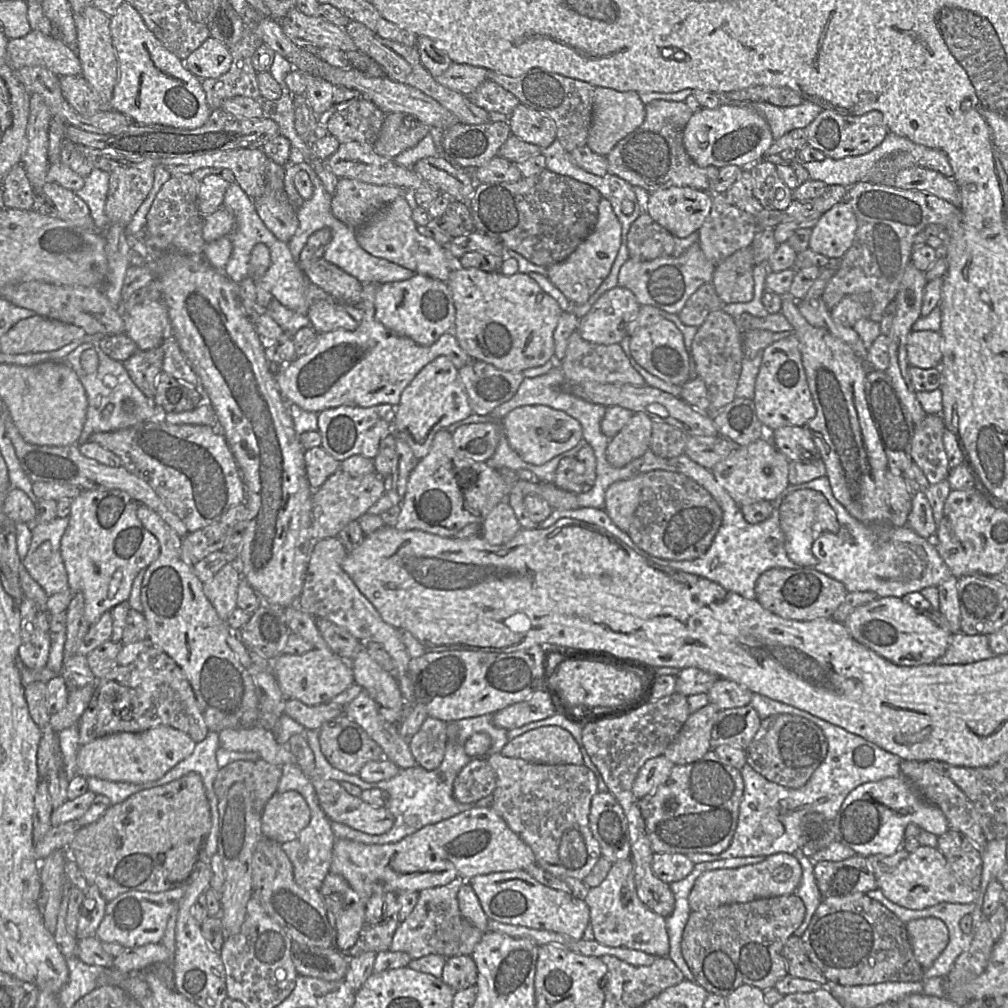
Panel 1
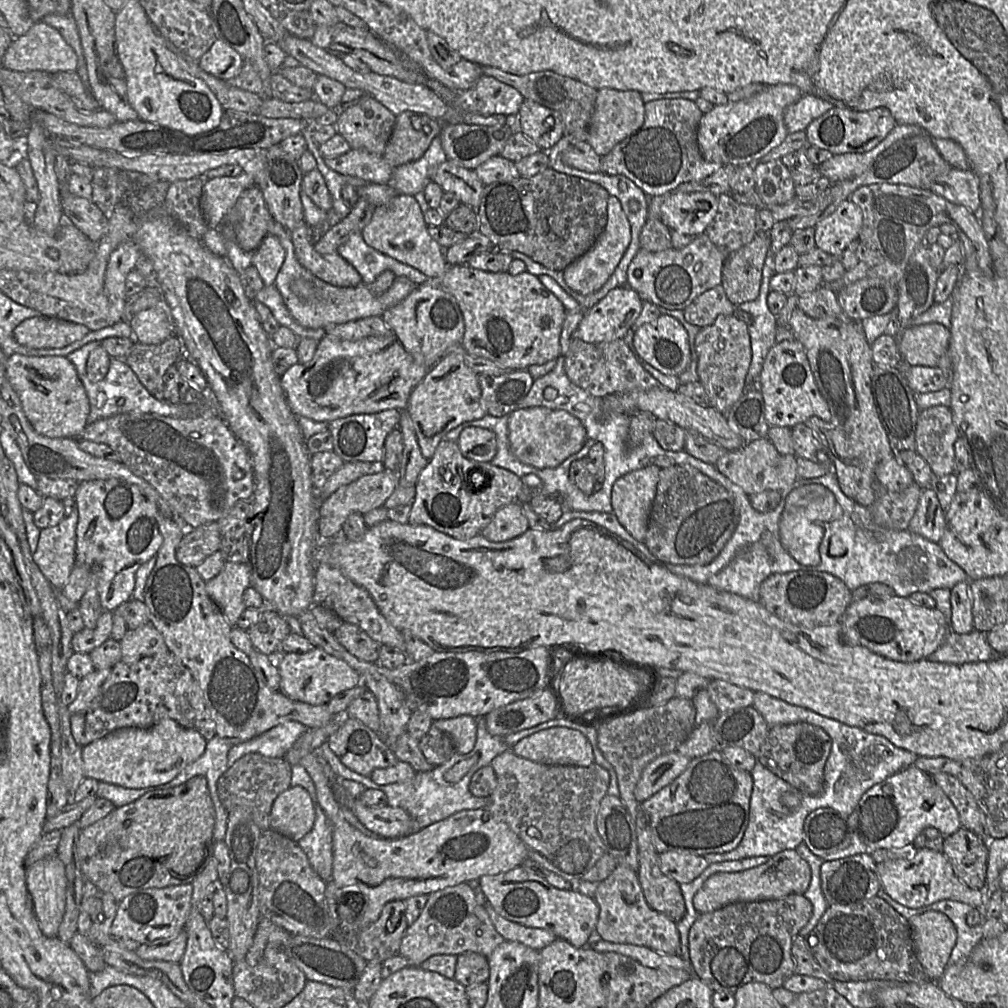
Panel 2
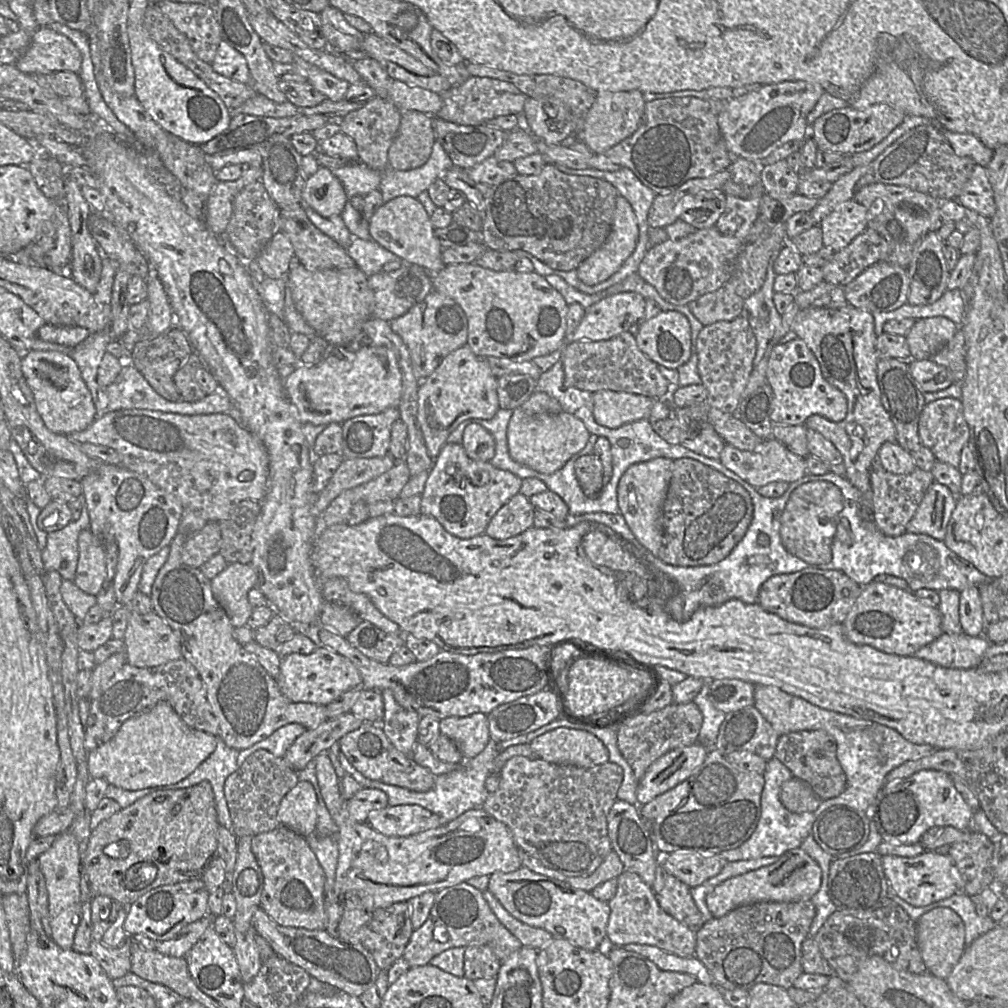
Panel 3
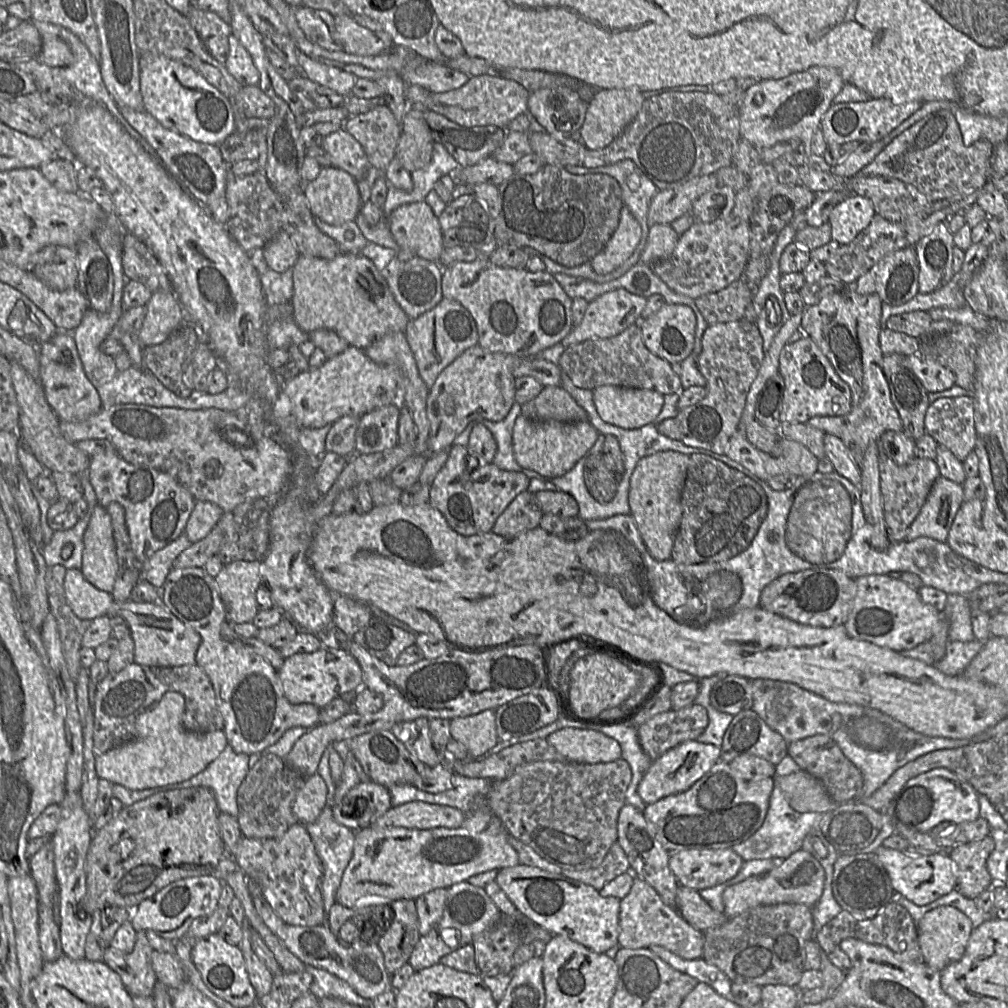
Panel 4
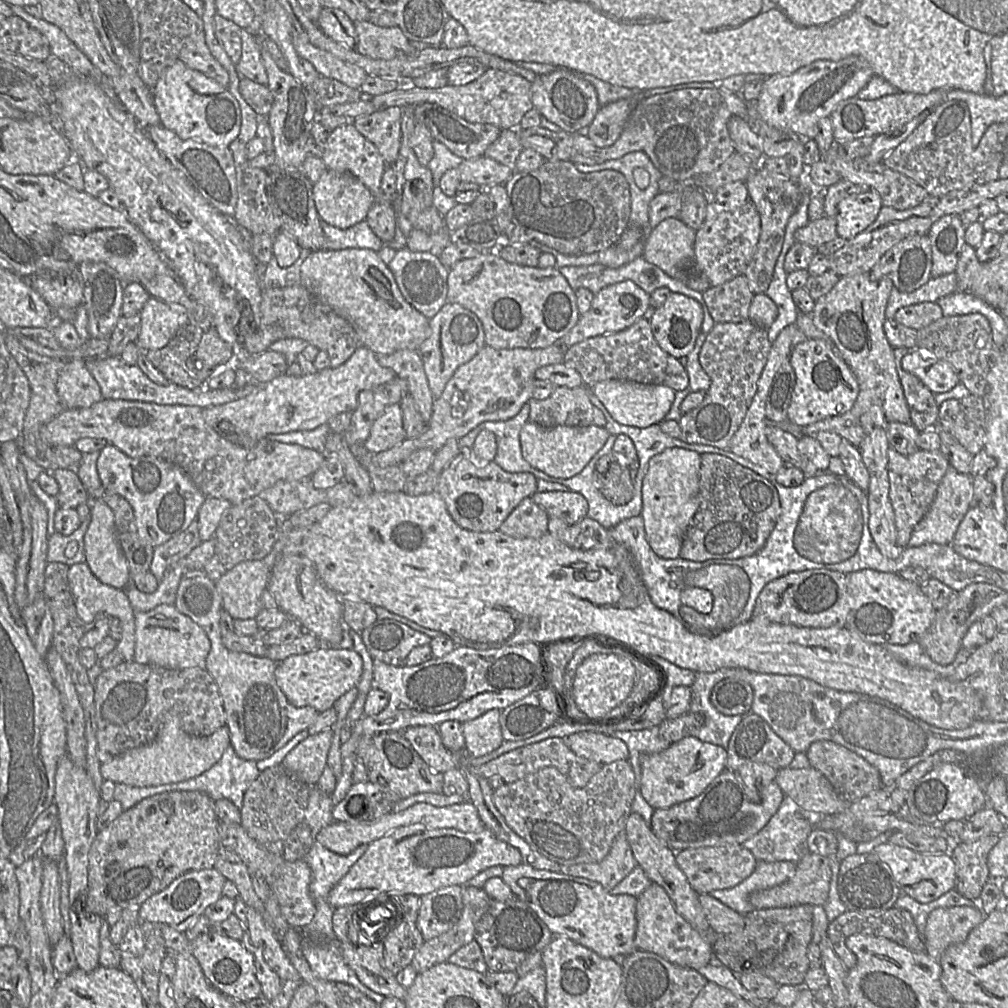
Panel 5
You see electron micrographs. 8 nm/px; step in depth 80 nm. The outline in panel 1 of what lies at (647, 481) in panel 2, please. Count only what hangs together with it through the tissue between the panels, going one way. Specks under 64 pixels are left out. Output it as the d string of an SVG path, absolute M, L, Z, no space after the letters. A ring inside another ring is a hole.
M643 475L613 483L605 493L604 510L622 531L628 531L639 504Z

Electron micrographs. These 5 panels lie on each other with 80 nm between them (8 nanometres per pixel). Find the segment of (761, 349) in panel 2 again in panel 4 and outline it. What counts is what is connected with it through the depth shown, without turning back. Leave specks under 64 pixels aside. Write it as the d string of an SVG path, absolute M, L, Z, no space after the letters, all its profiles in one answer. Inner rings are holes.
M791 222L781 230L770 255L768 272L759 285L754 288L752 295L751 303L757 313L754 322L763 338L764 352L769 348L779 329L791 316L784 302L784 292L780 288L782 273L779 261L784 249L795 241L797 230L799 229L796 229Z

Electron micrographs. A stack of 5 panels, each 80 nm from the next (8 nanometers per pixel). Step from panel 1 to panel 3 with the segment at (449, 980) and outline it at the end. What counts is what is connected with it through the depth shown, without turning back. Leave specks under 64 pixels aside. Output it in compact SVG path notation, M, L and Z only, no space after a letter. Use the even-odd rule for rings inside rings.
M474 945L466 947L464 954L464 977L472 981L496 979L502 962L488 946Z

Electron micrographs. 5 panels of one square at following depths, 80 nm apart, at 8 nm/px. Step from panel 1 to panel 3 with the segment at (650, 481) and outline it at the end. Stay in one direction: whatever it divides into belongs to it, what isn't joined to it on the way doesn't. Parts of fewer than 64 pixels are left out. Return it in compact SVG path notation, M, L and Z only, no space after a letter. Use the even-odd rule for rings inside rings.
M692 458L674 460L662 509L663 540L657 557L674 566L717 563L744 537L752 516L751 496L741 484Z

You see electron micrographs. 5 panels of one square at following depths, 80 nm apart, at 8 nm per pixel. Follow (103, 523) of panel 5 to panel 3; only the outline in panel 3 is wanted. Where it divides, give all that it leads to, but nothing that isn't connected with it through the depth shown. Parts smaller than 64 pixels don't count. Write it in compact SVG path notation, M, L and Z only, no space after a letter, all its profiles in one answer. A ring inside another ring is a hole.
M89 528L80 533L78 544L79 557L73 582L82 591L96 596L107 577L105 546Z

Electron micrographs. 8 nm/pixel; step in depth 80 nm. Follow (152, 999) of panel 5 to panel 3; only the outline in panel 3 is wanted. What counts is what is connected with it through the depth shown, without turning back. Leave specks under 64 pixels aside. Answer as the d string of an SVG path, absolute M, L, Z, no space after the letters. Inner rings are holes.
M93 940L89 955L93 956L106 974L113 980L131 972L132 942L126 940L120 947L105 946Z

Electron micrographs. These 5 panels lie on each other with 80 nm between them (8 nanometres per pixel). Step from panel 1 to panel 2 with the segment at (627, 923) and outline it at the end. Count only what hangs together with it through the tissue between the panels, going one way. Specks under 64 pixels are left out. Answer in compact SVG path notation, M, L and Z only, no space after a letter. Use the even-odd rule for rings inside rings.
M618 865L607 879L600 882L594 900L600 909L596 932L602 940L643 946L660 954L680 956L677 923L648 905L637 873L628 866Z

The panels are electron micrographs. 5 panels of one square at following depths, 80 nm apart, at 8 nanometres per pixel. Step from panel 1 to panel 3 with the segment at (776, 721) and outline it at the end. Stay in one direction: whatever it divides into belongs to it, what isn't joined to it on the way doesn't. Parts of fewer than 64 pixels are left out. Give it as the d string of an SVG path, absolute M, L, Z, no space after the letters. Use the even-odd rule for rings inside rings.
M824 730L780 735L774 757L791 771L793 777L807 782L821 800L837 797L846 788L846 775L837 759L836 741Z

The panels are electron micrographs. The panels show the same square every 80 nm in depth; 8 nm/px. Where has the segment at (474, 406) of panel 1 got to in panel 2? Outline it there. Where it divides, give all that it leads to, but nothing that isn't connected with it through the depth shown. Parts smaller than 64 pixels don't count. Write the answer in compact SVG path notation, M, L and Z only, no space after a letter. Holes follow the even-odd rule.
M513 370L499 376L478 374L481 396L487 414L509 415L529 392L534 378L525 370Z

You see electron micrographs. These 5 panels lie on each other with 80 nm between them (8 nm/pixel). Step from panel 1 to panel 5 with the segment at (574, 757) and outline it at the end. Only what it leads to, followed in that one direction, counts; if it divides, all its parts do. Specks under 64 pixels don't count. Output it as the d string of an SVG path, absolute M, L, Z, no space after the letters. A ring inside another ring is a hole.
M582 731L562 739L576 755L600 764L626 760L629 756L625 742L603 733Z

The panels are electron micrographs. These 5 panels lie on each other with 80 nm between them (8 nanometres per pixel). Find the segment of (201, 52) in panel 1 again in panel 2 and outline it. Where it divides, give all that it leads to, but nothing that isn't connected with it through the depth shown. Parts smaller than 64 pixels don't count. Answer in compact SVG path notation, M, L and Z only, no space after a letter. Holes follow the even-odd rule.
M216 39L197 62L208 74L221 80L229 80L240 73L243 58L226 43Z

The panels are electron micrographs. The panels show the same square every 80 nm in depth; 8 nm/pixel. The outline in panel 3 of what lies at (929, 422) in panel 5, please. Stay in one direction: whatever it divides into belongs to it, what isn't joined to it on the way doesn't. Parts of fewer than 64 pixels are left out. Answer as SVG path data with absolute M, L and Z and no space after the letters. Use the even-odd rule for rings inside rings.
M895 358L879 359L877 382L881 392L881 403L896 428L895 442L910 453L916 452L920 448L919 419L926 403L924 393L911 375L907 362Z

